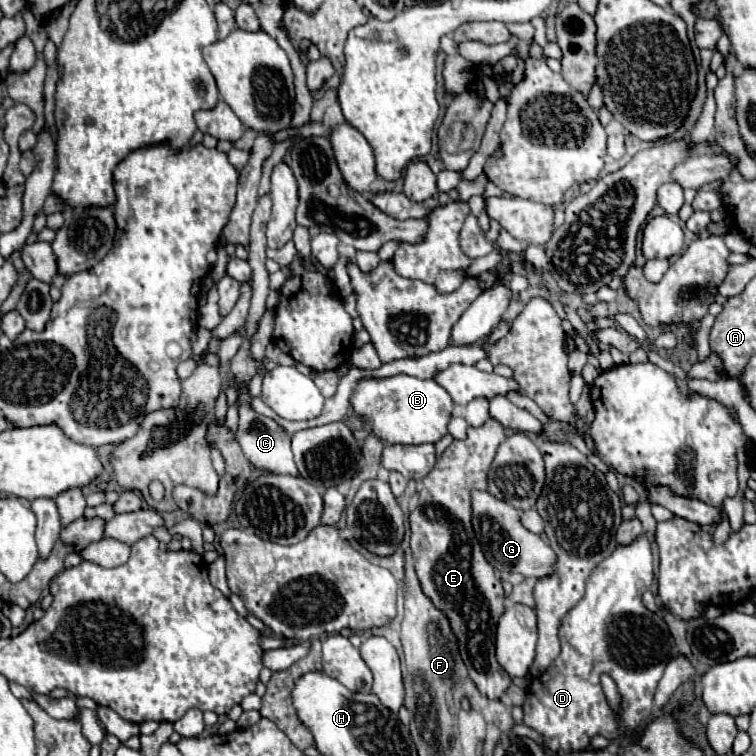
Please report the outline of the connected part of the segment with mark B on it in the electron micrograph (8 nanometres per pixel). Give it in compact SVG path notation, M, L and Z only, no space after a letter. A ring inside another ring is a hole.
M408 374L390 378L366 378L356 384L350 404L372 428L372 434L386 444L426 444L438 442L448 434L446 424L452 412L450 394L434 380L420 380Z

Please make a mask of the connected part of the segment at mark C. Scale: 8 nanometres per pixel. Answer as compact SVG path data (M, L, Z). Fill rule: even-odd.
M240 406L240 422L238 422L238 430L236 430L236 440L238 440L246 460L250 460L250 464L256 466L258 470L268 472L268 474L298 476L294 456L290 450L290 438L286 434L286 430L280 424L276 424L276 420L256 414L250 406Z

